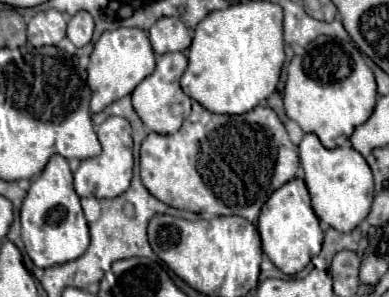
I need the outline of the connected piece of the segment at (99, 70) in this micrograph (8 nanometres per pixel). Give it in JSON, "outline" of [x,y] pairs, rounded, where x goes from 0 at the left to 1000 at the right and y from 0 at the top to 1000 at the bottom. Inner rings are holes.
{"outline":[[[298,94],[283,108],[267,108],[252,141],[242,148],[242,175],[231,182],[231,215],[224,232],[221,279],[237,303],[231,337],[231,377],[262,377],[288,343],[339,316],[339,303],[396,242],[401,189],[380,135],[380,108],[360,94]]]}

